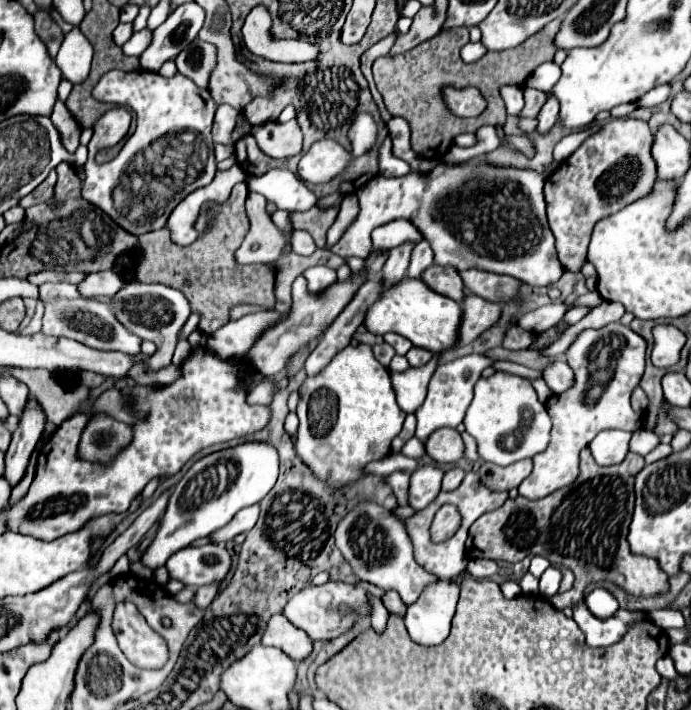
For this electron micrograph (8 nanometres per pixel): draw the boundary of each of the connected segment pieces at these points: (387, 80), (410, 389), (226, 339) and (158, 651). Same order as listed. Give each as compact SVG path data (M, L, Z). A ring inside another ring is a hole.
M555 19L547 23L537 35L531 35L525 39L525 43L505 49L505 51L487 51L483 59L477 63L465 65L459 57L461 47L469 41L469 29L465 27L453 27L443 29L439 35L435 35L429 41L423 41L421 45L413 47L411 51L395 57L379 57L373 63L373 75L377 89L385 101L387 111L393 117L403 117L411 125L411 149L421 159L439 159L443 157L449 147L453 145L453 139L459 133L475 133L483 125L503 125L505 123L505 103L499 95L501 87L501 73L503 73L503 85L523 85L525 79L545 61L551 61L555 55L553 35L559 31L561 21ZM453 85L453 87L467 87L473 85L481 89L483 97L487 99L487 109L483 115L475 119L459 119L451 115L441 97L441 87Z
M433 355L433 359L417 369L409 369L405 373L391 373L391 381L393 381L393 389L397 393L397 403L405 413L415 413L421 403L425 401L425 391L427 391L427 383L437 367L441 355Z
M267 311L259 315L245 315L237 321L223 325L219 331L207 337L207 347L221 357L241 357L245 355L255 339L283 315L277 311Z
M129 601L115 605L113 633L127 659L137 667L157 669L167 661L167 645Z

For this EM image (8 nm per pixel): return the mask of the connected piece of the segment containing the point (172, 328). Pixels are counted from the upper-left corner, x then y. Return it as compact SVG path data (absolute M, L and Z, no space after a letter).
M129 281L129 283L125 283L125 287L121 287L121 291L117 291L117 295L113 295L109 299L111 299L109 309L113 311L117 321L127 331L131 331L133 335L139 335L139 339L149 339L157 345L157 355L147 361L147 367L151 367L151 369L167 367L173 357L179 331L191 313L189 301L185 299L185 295L173 287L167 287L167 285Z

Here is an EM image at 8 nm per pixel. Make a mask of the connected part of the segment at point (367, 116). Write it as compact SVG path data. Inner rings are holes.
M361 113L349 127L349 141L357 155L367 153L377 143L377 125L371 113Z

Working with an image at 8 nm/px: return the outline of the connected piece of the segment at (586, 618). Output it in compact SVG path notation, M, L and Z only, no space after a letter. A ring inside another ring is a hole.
M585 599L575 603L571 607L571 611L573 611L573 621L585 633L585 637L587 637L585 643L589 647L613 645L625 635L625 631L631 627L631 623L645 619L645 613L633 613L627 609L617 609L615 615L611 615L607 619L599 619L587 609Z

